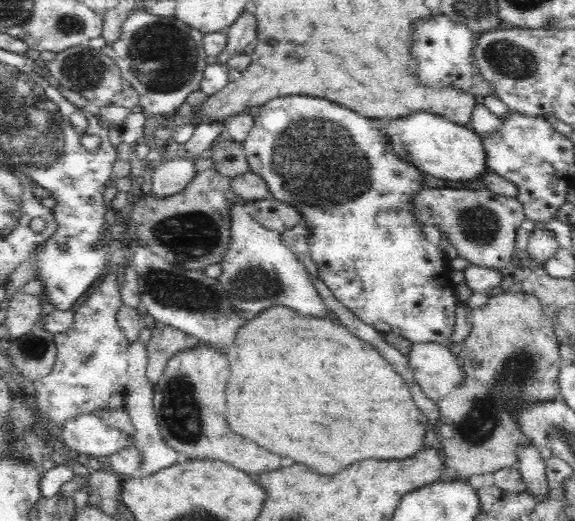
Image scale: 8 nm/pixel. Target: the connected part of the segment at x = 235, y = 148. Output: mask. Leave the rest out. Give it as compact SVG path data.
M217 141L212 148L196 158L212 159L214 169L231 178L250 172L243 143L240 142Z

